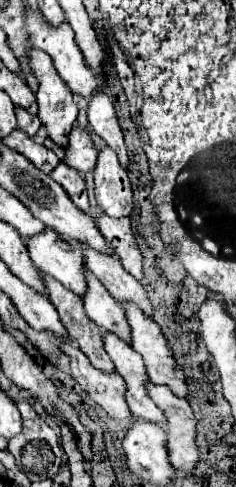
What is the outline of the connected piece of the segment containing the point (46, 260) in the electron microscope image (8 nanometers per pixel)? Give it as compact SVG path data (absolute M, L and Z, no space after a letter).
M52 228L30 236L26 248L40 272L54 276L68 290L80 296L84 294L84 260L80 248L62 240Z

